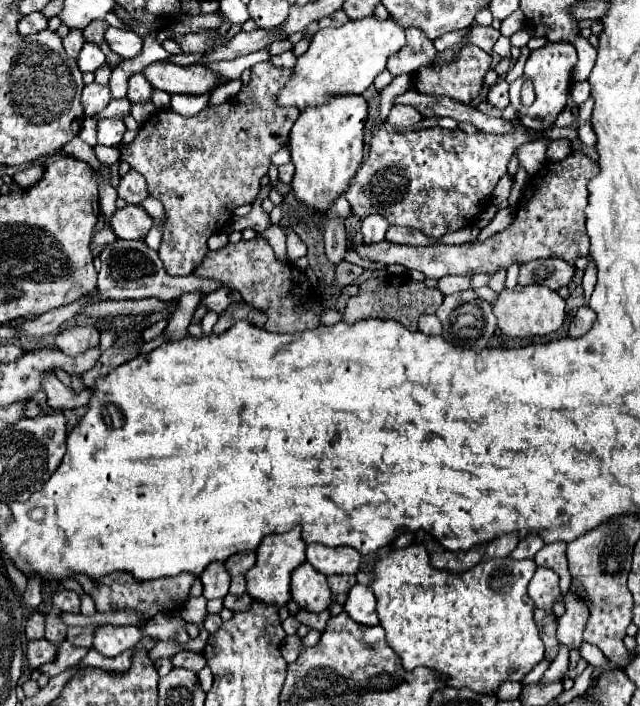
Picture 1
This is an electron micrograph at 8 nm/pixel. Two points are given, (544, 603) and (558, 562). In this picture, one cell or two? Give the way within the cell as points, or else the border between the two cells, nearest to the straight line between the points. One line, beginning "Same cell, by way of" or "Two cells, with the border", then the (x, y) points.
Two cells, with the border (538, 566), (547, 567), (547, 569), (552, 569), (559, 576), (559, 587), (562, 591), (562, 595)

